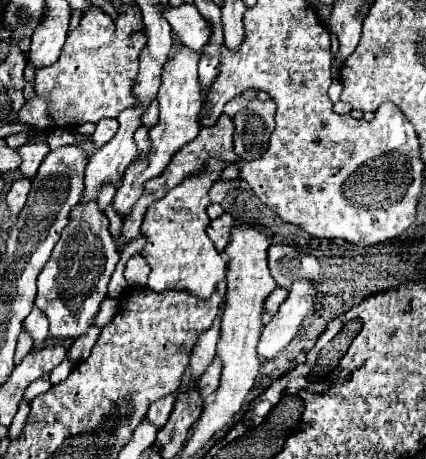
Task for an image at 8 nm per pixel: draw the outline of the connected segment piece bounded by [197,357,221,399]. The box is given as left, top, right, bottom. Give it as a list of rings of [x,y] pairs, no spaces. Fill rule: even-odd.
[[[215,357],[213,363],[207,367],[207,371],[197,381],[197,389],[203,399],[207,399],[215,391],[215,387],[219,387],[219,375],[221,375],[221,361]]]

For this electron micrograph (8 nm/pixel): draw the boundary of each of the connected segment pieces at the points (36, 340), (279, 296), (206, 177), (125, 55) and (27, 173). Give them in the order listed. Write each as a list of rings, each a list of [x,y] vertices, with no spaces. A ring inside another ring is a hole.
[[[33,307],[31,313],[27,315],[27,319],[23,321],[23,329],[31,335],[35,351],[39,351],[47,345],[47,341],[49,341],[49,321],[37,307]]]
[[[279,287],[267,297],[267,301],[265,301],[265,313],[263,313],[263,323],[267,323],[267,321],[275,315],[275,311],[277,311],[279,305],[285,301],[285,297],[287,297],[287,291],[283,291],[283,289],[279,289]]]
[[[211,159],[207,171],[187,177],[179,187],[173,187],[169,195],[155,201],[147,209],[145,221],[141,225],[141,231],[147,235],[147,245],[141,255],[151,267],[147,281],[151,291],[187,291],[199,299],[209,299],[215,293],[219,281],[225,279],[227,265],[205,233],[209,225],[205,211],[209,205],[207,193],[221,169],[223,165],[217,159]]]
[[[87,11],[75,31],[69,33],[61,57],[55,65],[35,71],[37,97],[27,101],[19,111],[19,121],[35,129],[55,131],[63,127],[83,125],[87,121],[115,119],[121,111],[139,107],[133,87],[139,73],[139,57],[147,45],[145,31],[119,39],[113,19],[101,11]]]
[[[39,141],[39,143],[25,143],[21,145],[19,149],[19,155],[21,155],[21,165],[19,165],[19,171],[23,173],[23,177],[33,177],[41,165],[41,161],[45,159],[45,155],[49,153],[49,145],[45,141]]]

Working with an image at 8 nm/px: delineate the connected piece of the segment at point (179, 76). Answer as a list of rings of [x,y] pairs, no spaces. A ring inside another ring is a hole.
[[[183,47],[173,59],[169,59],[167,69],[161,75],[161,87],[159,87],[159,95],[157,95],[159,97],[159,121],[153,127],[149,127],[151,149],[143,157],[137,157],[131,163],[131,167],[127,167],[127,171],[123,173],[123,179],[117,187],[117,193],[113,197],[113,207],[121,217],[127,217],[127,213],[131,211],[135,201],[143,195],[145,183],[153,177],[159,177],[171,163],[171,157],[175,155],[175,151],[179,151],[185,143],[193,141],[201,129],[201,121],[199,121],[201,91],[199,91],[199,83],[197,83],[199,57],[201,57],[199,51],[189,51],[187,47]]]

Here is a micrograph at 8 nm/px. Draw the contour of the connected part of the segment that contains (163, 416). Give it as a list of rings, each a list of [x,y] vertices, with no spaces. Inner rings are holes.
[[[167,395],[167,397],[163,397],[161,401],[153,403],[153,405],[149,407],[149,411],[147,411],[147,421],[161,429],[161,427],[167,423],[169,413],[173,411],[173,403],[175,403],[175,397],[173,397],[173,395]]]

